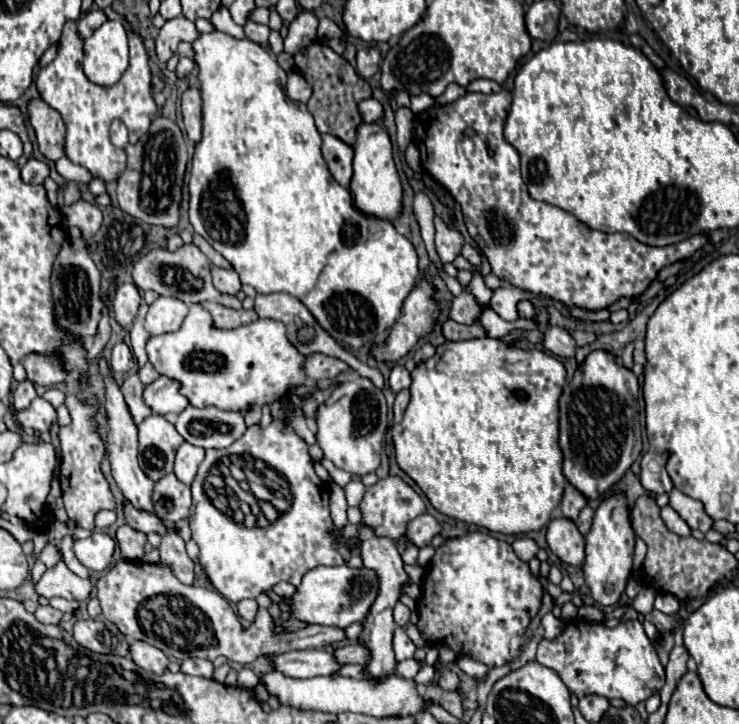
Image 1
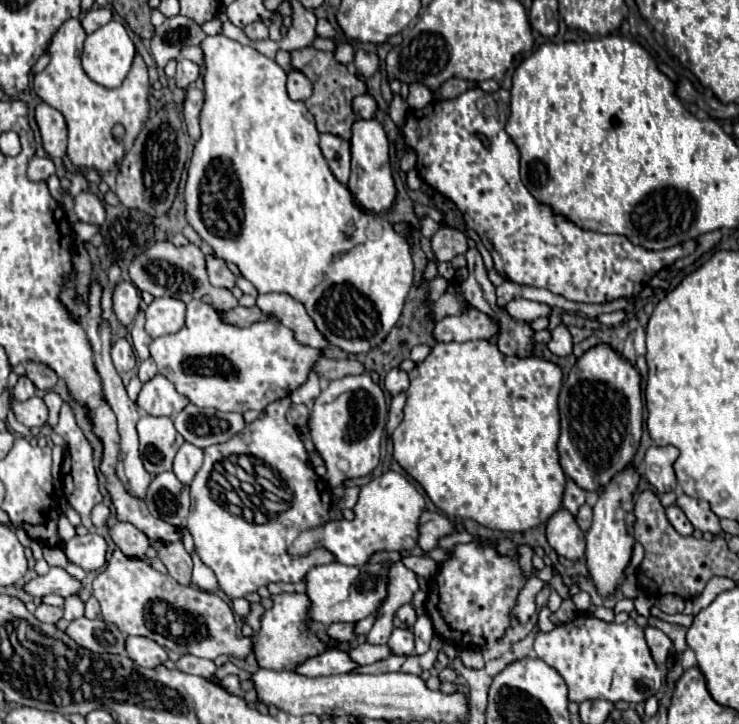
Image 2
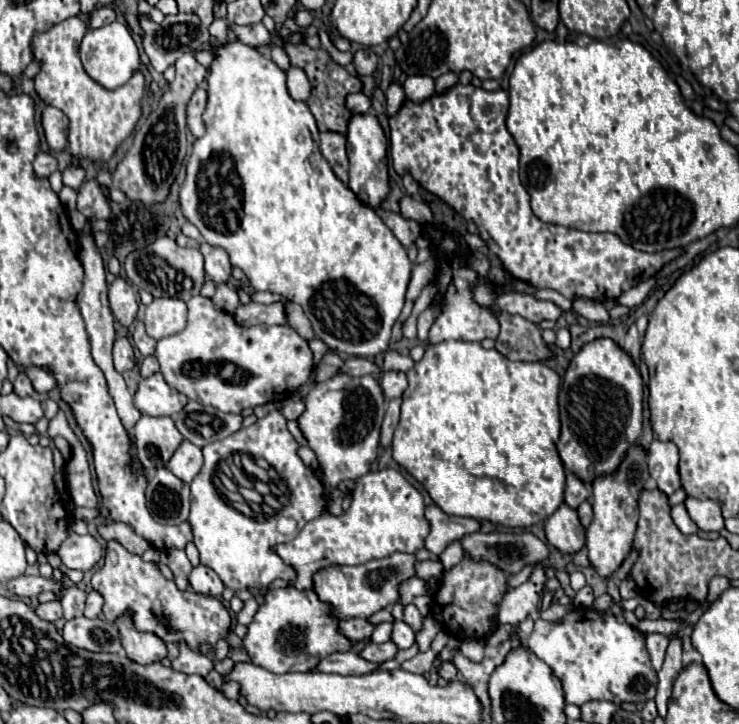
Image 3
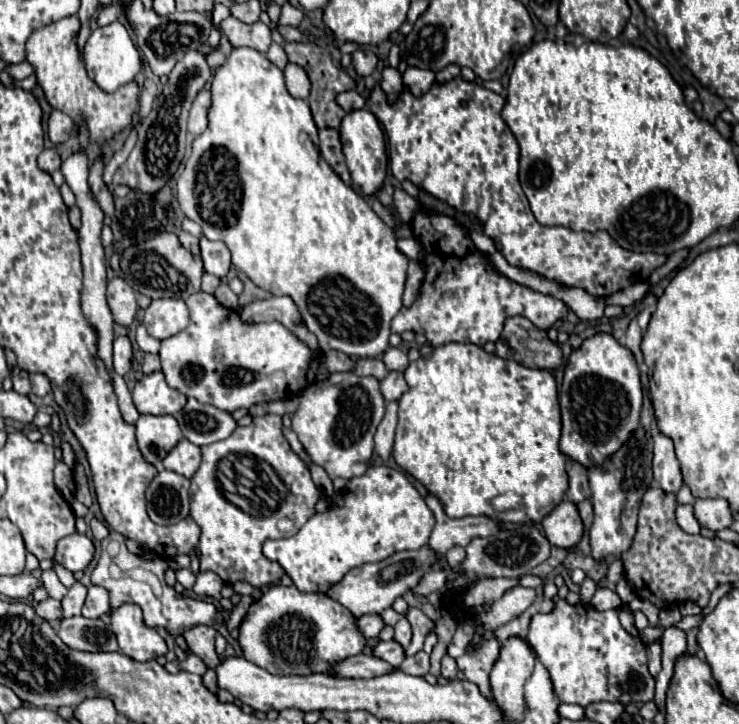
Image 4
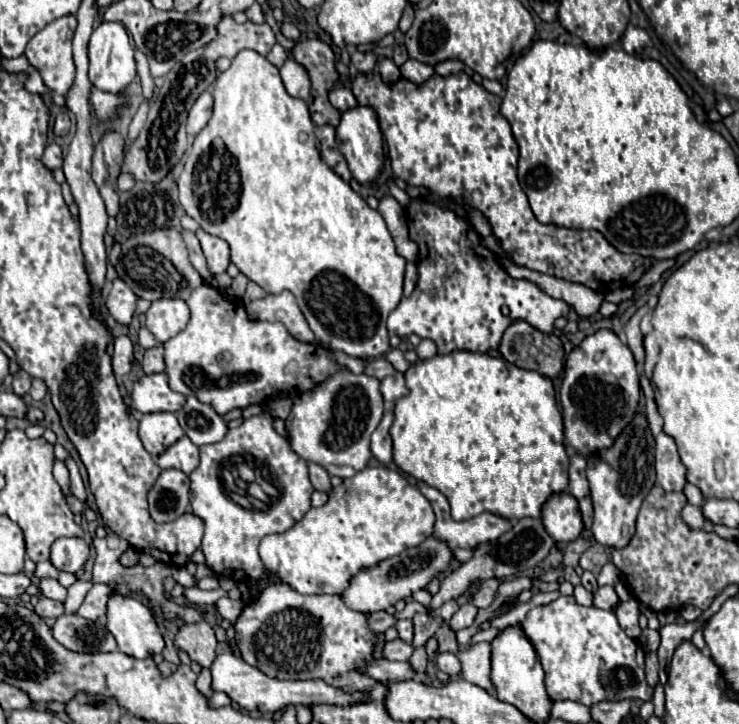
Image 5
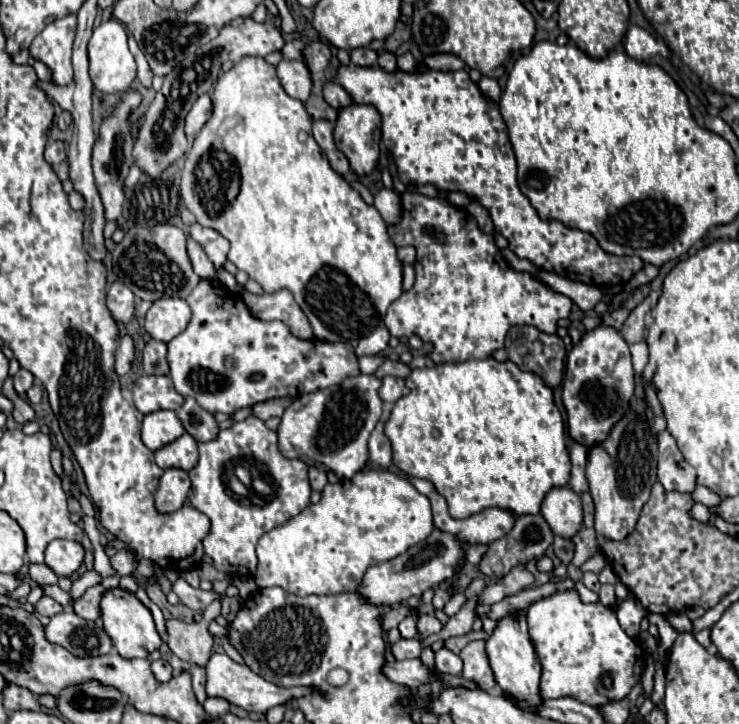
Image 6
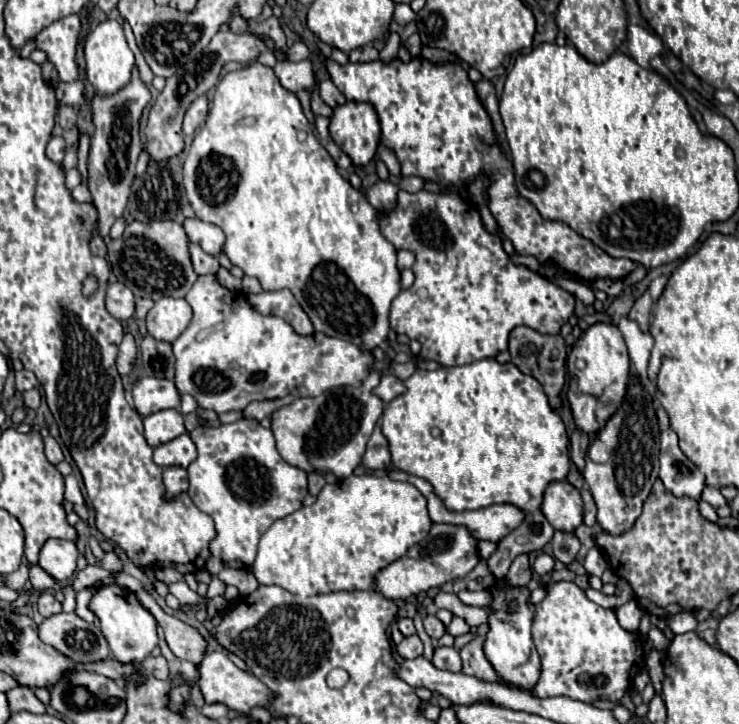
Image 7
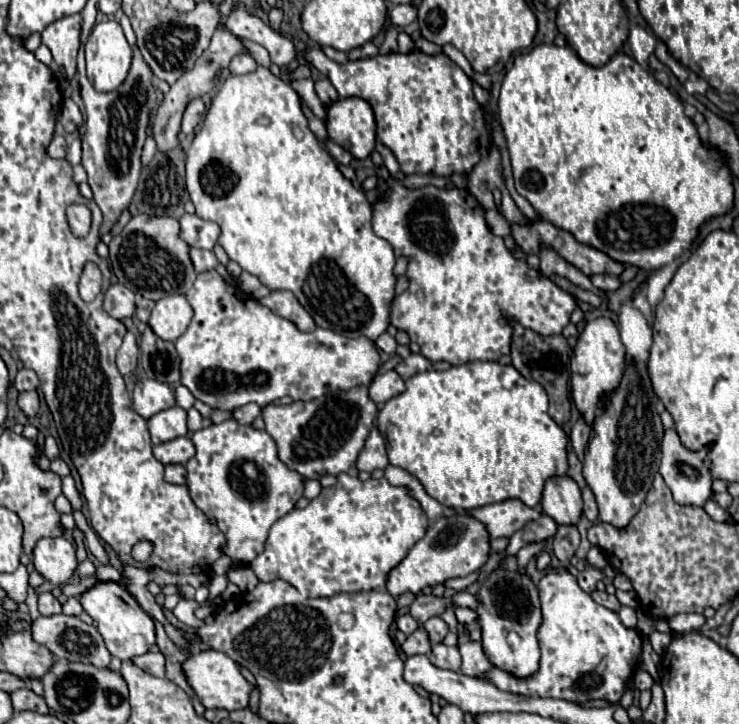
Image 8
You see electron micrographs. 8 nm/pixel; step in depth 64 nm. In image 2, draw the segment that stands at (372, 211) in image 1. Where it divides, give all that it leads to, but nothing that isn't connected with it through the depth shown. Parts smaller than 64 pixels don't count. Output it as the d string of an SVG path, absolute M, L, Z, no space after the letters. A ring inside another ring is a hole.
M358 118L356 124L352 124L350 150L352 150L352 174L348 182L350 192L354 194L354 198L364 210L370 210L374 214L388 210L394 204L396 186L392 180L392 168L390 168L390 142L384 134L382 124L376 118L372 120Z

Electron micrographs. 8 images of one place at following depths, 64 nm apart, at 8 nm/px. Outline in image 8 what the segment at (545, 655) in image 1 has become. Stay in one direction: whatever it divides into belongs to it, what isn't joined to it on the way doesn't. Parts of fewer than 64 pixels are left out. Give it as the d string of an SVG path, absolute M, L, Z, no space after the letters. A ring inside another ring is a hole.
M548 568L544 578L538 582L540 600L542 600L542 614L544 622L540 626L540 668L530 678L516 678L506 676L500 668L492 666L482 678L500 688L502 692L512 692L518 696L540 696L540 698L560 698L560 700L572 700L572 702L588 702L588 700L608 700L618 702L624 692L624 680L632 674L638 656L642 652L642 640L638 630L626 628L620 622L620 616L614 610L608 610L592 600L590 594L586 594L576 578L566 568Z

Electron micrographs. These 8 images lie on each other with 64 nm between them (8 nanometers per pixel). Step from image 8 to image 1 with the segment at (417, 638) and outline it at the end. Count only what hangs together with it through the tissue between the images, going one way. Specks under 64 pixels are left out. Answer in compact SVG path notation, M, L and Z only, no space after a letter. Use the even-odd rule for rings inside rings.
M346 644L338 650L334 650L338 662L342 664L366 664L368 662L368 648L360 644Z

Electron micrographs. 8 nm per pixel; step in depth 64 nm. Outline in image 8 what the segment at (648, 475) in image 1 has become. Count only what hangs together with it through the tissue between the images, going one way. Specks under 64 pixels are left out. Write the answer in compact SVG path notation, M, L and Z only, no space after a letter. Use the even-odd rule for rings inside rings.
M666 430L664 442L662 442L662 464L660 464L660 474L664 476L664 482L674 494L674 500L684 506L698 506L702 508L710 498L712 498L712 474L710 468L704 464L704 456L712 450L712 444L702 450L688 450L680 442L678 434L674 430Z

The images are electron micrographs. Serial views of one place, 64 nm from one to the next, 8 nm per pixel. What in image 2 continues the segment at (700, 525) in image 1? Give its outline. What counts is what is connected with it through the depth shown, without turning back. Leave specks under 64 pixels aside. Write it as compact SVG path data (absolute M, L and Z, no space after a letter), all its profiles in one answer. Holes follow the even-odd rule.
M680 494L676 504L684 510L686 518L694 524L694 528L698 528L702 532L720 534L720 518L712 512L712 508L708 508L708 502Z

